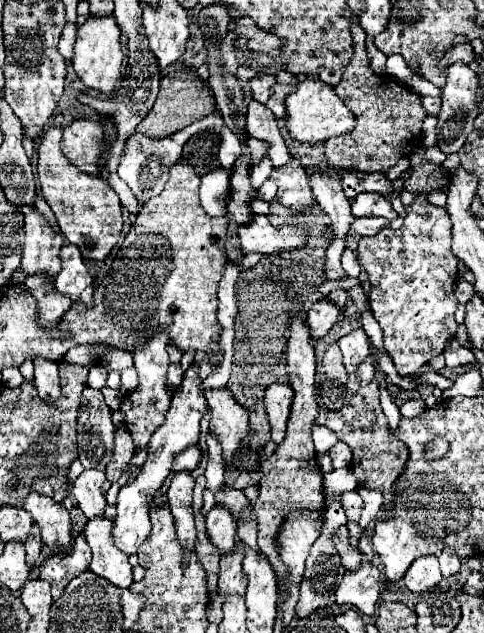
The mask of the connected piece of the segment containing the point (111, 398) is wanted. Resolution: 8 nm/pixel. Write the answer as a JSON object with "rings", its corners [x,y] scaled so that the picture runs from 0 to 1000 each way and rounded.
{"rings":[[[213,613],[209,619],[213,619],[213,626],[217,626],[221,641],[225,641],[229,648],[242,648],[242,645],[246,645],[246,638],[250,638],[254,622],[250,622],[246,616],[229,616],[229,613]]]}

